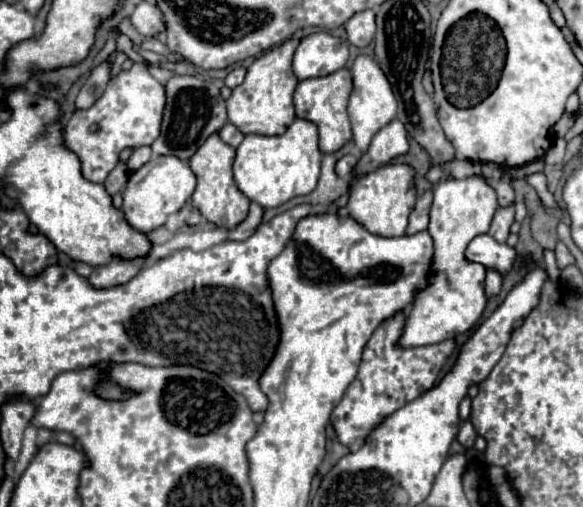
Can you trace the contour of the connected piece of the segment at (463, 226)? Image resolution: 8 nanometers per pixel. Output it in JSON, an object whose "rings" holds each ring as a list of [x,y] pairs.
{"rings":[[[480,176],[464,180],[448,178],[434,186],[434,200],[428,212],[430,216],[428,232],[434,240],[432,270],[428,274],[426,286],[416,292],[416,298],[410,306],[404,330],[398,338],[400,348],[438,344],[456,338],[478,324],[486,306],[484,294],[486,268],[478,262],[470,262],[464,252],[476,236],[488,232],[496,210],[498,210],[496,192]]]}

